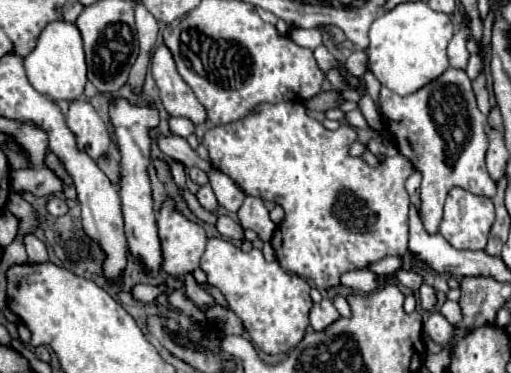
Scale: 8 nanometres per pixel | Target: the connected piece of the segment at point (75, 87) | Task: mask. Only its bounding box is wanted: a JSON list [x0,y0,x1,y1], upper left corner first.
[24,21,86,101]

